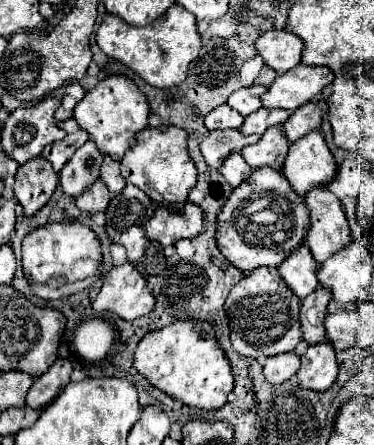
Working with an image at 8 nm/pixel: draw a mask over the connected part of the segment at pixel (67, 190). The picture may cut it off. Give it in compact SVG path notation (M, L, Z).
M89 139L77 153L73 153L73 157L63 165L59 173L59 185L63 193L69 197L83 195L99 179L101 163L103 155Z

